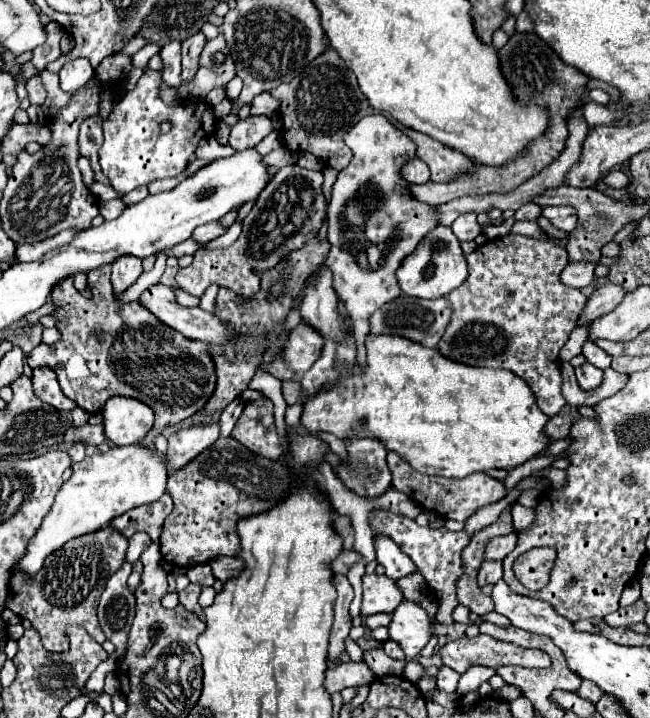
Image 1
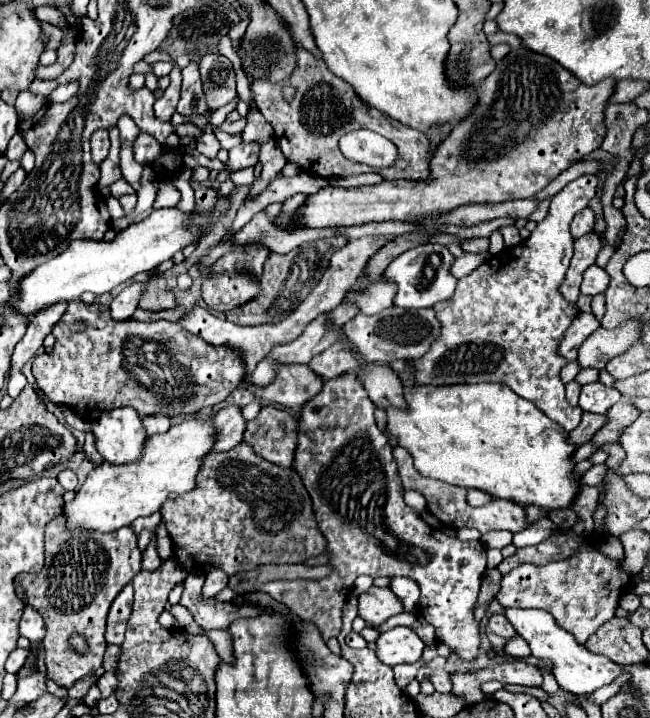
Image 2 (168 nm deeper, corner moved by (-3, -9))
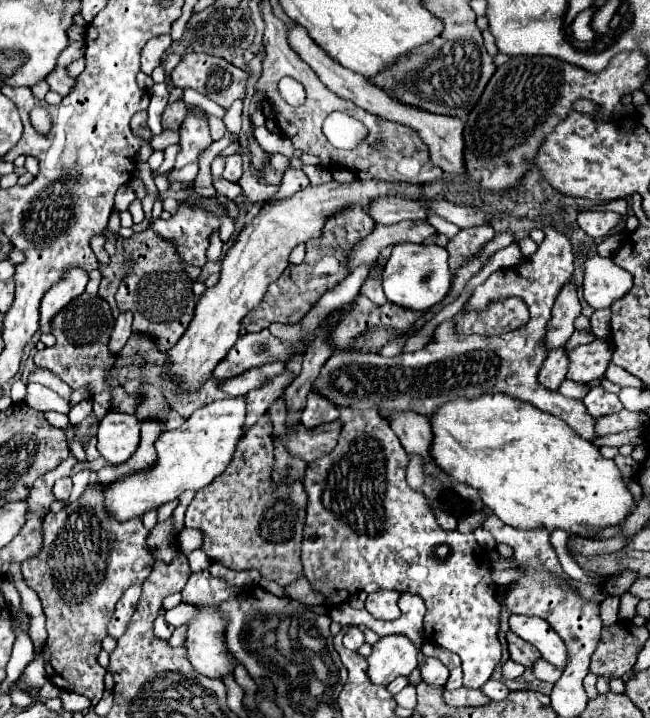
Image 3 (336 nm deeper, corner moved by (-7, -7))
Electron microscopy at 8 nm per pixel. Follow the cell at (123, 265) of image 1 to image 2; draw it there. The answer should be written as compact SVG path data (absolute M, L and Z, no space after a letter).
M132 283L128 285L122 293L118 293L110 305L110 313L114 321L126 321L132 317L132 313L136 311L138 299L144 293L146 285L144 283Z

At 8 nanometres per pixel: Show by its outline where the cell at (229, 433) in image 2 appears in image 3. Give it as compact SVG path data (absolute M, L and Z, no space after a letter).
M282 371L282 375L278 375L278 379L272 379L272 383L260 387L260 391L252 391L246 395L246 421L244 421L244 429L250 429L264 413L266 409L274 403L274 399L278 399L284 391L284 387L292 381L288 371Z

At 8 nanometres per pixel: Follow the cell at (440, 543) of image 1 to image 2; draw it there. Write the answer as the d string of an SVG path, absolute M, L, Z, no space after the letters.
M340 375L328 379L324 389L304 405L300 413L298 449L294 469L300 473L304 487L312 497L316 525L326 537L326 555L332 573L318 581L268 581L258 591L290 607L292 615L318 625L324 639L338 637L342 627L342 607L358 575L370 577L410 577L420 587L420 613L434 625L436 641L444 643L462 661L478 657L480 623L474 619L474 607L480 593L482 575L486 571L486 549L480 541L460 541L456 535L446 535L430 527L420 515L402 499L402 483L398 477L392 447L386 435L378 429L374 419L374 405L366 389L354 375Z

